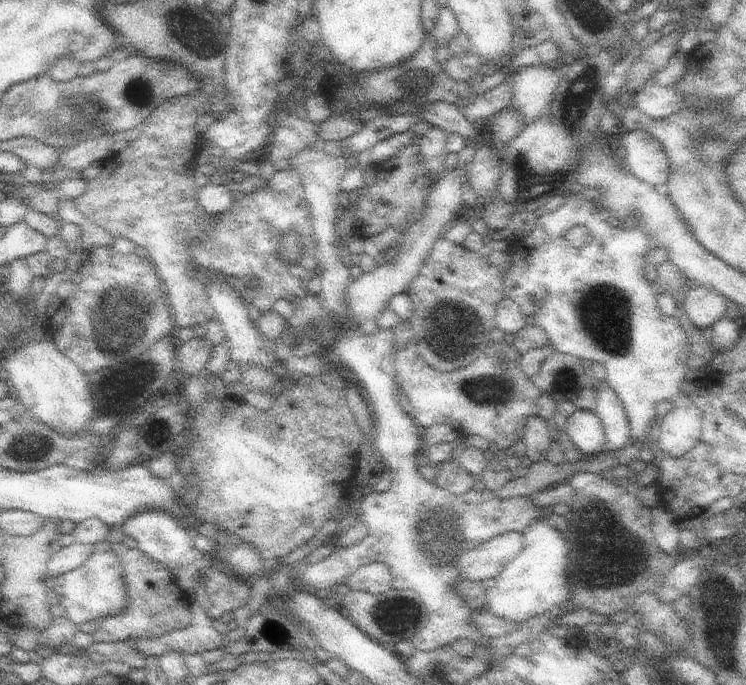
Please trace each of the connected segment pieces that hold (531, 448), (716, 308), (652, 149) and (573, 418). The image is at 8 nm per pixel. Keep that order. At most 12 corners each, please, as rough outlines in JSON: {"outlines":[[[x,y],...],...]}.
{"outlines":[[[525,420],[523,442],[527,462],[545,462],[555,444],[549,422]],[[707,286],[689,288],[681,308],[693,326],[713,328],[727,298]],[[625,132],[619,154],[631,174],[665,186],[671,160],[647,132]],[[575,410],[563,430],[583,456],[607,448],[601,418]]]}

